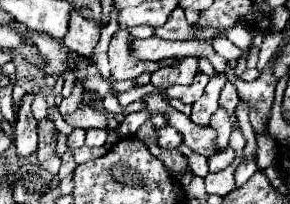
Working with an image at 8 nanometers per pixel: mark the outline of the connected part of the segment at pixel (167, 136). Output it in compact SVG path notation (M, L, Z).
M165 126L157 130L157 144L161 148L177 148L181 144L181 136L171 126Z

